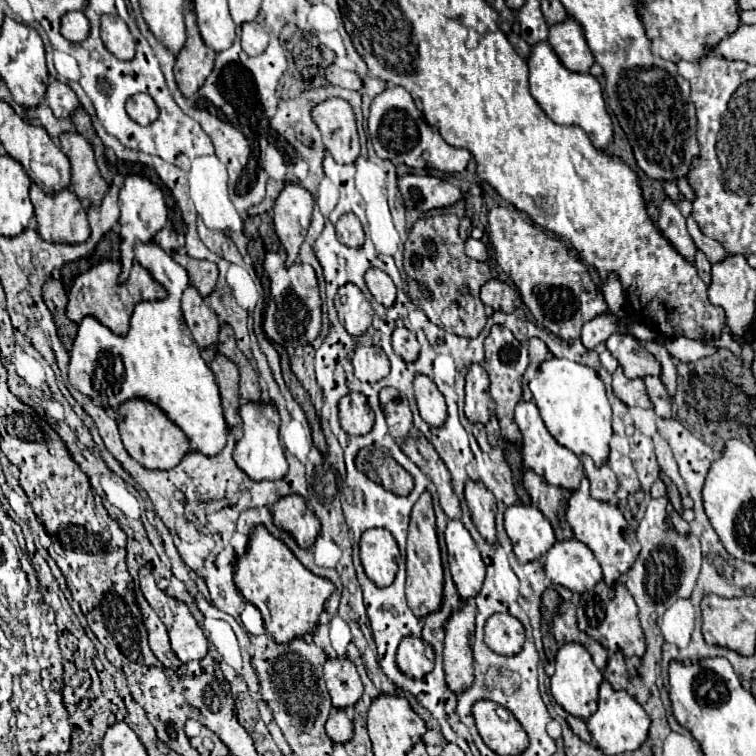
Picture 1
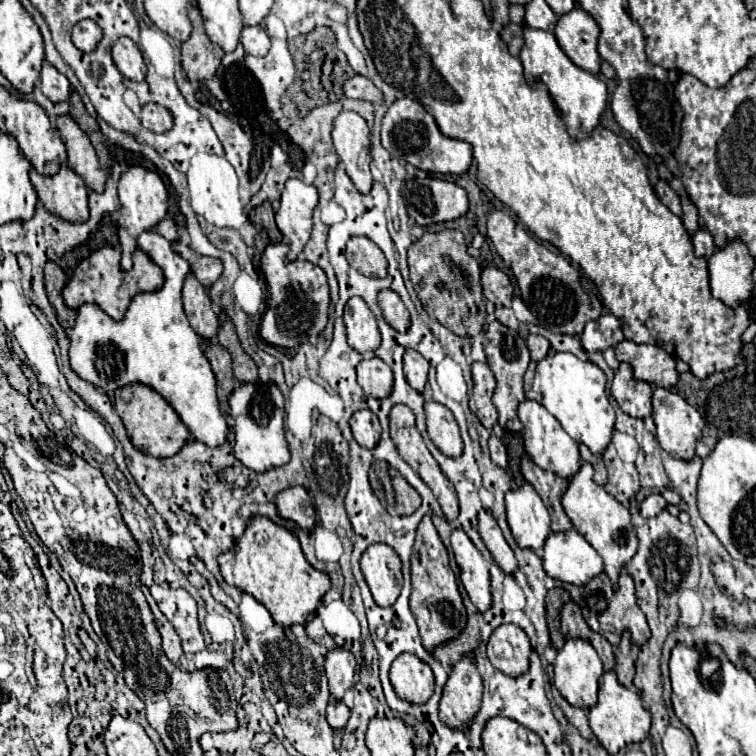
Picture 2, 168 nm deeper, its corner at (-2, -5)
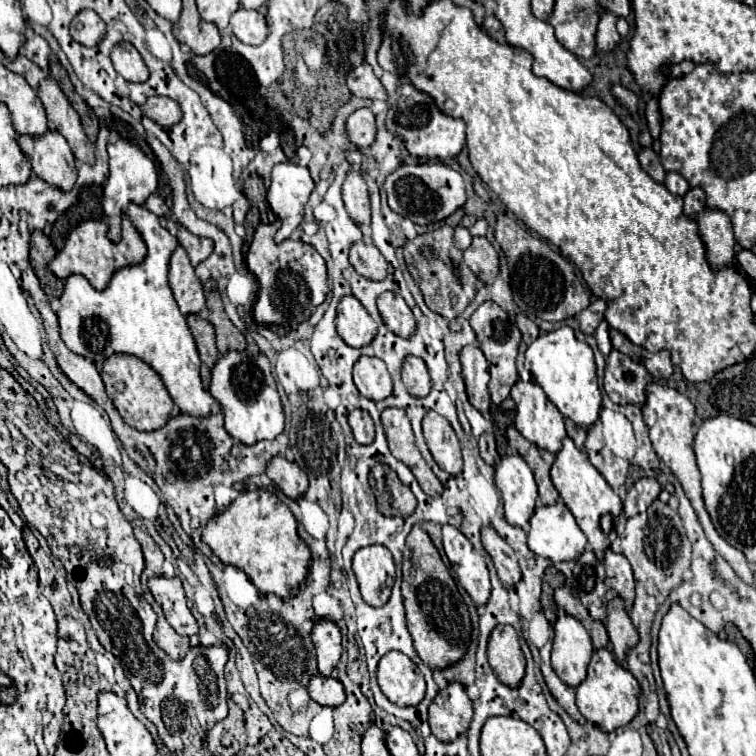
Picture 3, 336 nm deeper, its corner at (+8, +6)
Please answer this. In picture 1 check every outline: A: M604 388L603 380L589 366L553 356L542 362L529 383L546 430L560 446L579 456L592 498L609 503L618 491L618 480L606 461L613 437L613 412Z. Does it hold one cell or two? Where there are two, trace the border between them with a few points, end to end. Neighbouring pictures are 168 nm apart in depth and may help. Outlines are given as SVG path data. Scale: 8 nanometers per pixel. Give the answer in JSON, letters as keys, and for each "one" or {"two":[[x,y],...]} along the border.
{"A":{"two":[[579,457],[587,455],[598,467],[606,463]]}}

